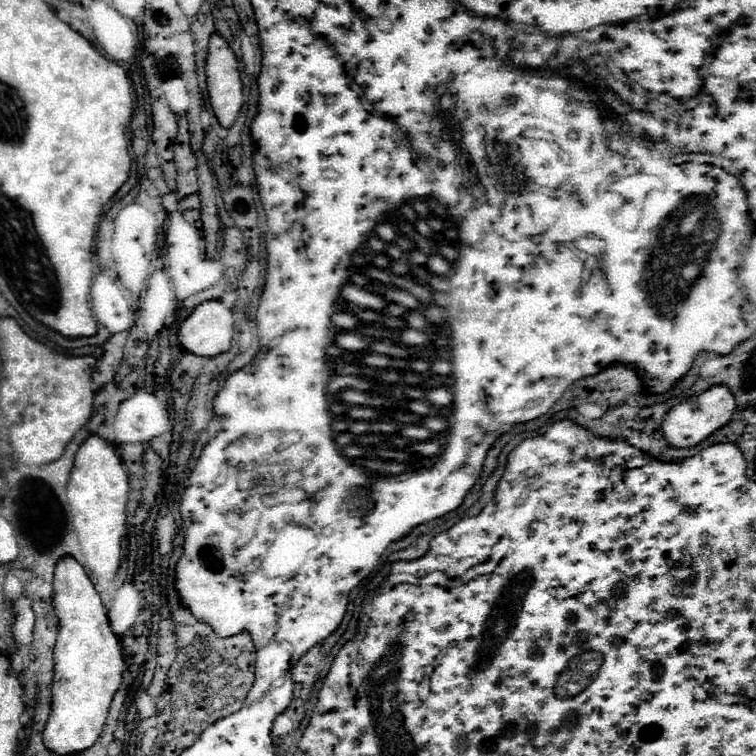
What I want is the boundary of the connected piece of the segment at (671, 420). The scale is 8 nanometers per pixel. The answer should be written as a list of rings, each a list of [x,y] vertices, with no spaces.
[[[711,387],[701,395],[695,395],[683,403],[679,403],[677,407],[673,407],[665,419],[663,419],[663,437],[667,439],[667,443],[675,449],[685,449],[685,447],[695,447],[701,441],[705,441],[709,435],[713,435],[715,431],[719,431],[721,427],[725,427],[731,421],[737,411],[733,395],[729,393],[727,387]]]

